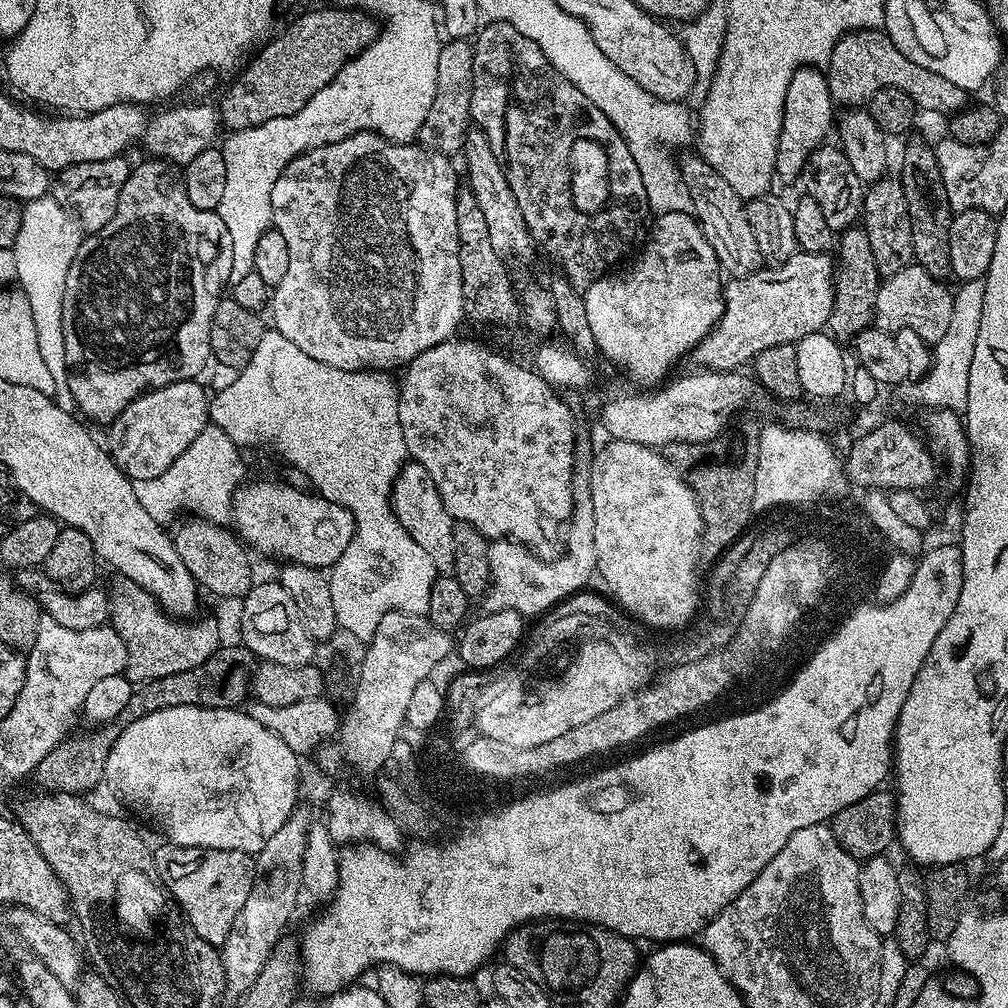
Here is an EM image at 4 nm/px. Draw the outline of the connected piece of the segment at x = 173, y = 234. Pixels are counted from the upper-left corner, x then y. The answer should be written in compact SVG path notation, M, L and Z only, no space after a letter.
M148 158L145 164L140 164L131 169L126 178L126 182L122 186L122 194L118 194L118 206L114 210L114 218L110 218L110 222L106 222L106 226L102 226L102 230L98 230L95 234L88 234L81 239L80 249L78 254L74 258L74 262L70 266L70 274L66 274L66 294L62 298L62 338L66 338L66 362L70 366L75 366L74 371L68 377L68 385L70 386L70 394L74 396L74 402L81 417L89 416L92 420L97 420L98 423L107 425L109 422L120 416L122 410L134 402L144 392L153 392L156 388L161 388L167 384L174 382L182 382L183 380L196 380L199 377L199 372L203 370L207 364L210 364L212 360L212 351L210 350L210 322L214 318L214 310L220 305L222 299L222 293L225 291L228 279L230 278L230 266L232 265L232 259L234 258L234 250L232 249L232 243L230 242L230 234L226 230L226 226L222 222L219 211L215 212L203 212L198 210L198 206L194 206L194 202L190 202L190 198L186 198L186 190L184 189L184 181L179 175L174 173L173 165L165 162L159 158Z

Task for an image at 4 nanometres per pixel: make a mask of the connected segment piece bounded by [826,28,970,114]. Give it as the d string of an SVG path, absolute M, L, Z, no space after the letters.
M859 28L856 32L847 32L834 46L826 65L828 96L833 105L841 109L859 109L872 95L883 88L902 88L904 93L916 104L921 113L948 112L955 114L969 103L969 93L963 92L954 82L910 62L902 50L894 46L888 33L875 28Z

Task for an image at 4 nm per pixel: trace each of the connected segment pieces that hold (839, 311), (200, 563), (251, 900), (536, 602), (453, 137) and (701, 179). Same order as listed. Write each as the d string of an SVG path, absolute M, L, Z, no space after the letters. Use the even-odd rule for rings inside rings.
M849 227L839 233L838 243L834 248L834 268L834 303L827 331L841 342L852 342L858 333L873 323L878 290L882 283L882 277L875 268L869 239L862 227Z
M188 518L180 523L175 525L176 532L171 533L172 544L178 552L178 558L186 562L186 570L190 570L197 585L205 593L213 592L228 600L239 601L244 597L254 583L252 564L248 561L249 549L219 523L203 518ZM184 522L185 524L180 524Z
M303 806L297 807L286 822L282 822L282 830L270 834L266 846L255 853L256 873L250 886L250 895L242 910L238 910L238 918L234 918L234 926L230 926L230 934L224 939L220 961L223 964L223 983L235 994L247 992L249 986L258 978L266 958L272 952L273 945L281 939L284 927L288 924L288 915L296 908L302 897L302 862L308 840L310 817Z
M577 459L572 478L572 519L568 528L568 549L557 560L539 560L524 545L507 538L491 541L488 545L492 579L482 597L484 612L514 610L520 616L531 618L555 608L561 601L575 595L596 572L594 550L594 502L590 502L590 464L587 459Z
M449 39L438 54L438 78L434 86L434 102L422 121L418 143L422 148L445 154L459 153L464 147L470 126L470 94L472 93L472 44L468 40Z
M698 154L681 155L678 163L682 182L686 182L686 190L690 190L692 212L700 223L700 229L706 234L721 269L732 278L755 272L761 267L762 261L758 242L754 242L754 230L750 230L750 222L746 222L745 201L734 190L734 186L730 186L730 182L726 182L726 178L722 178L722 174L718 174L718 170L714 170Z

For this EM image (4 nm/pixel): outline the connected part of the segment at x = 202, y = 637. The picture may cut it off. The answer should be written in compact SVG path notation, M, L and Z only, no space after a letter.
M122 575L115 579L108 592L110 627L120 635L128 651L126 675L133 685L166 678L169 674L182 674L182 670L194 670L194 666L202 666L210 654L222 647L220 628L214 617L201 615L185 622L169 616L156 599L142 590L142 586Z

